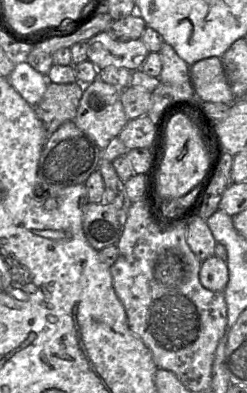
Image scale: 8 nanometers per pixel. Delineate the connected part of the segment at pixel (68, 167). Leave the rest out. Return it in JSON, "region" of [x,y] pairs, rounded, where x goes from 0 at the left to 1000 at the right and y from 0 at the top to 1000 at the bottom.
{"region":[[[300,308],[259,310],[227,333],[190,346],[154,417],[154,448],[182,481],[251,481],[344,468],[356,450],[397,433],[409,379],[324,331]]]}

